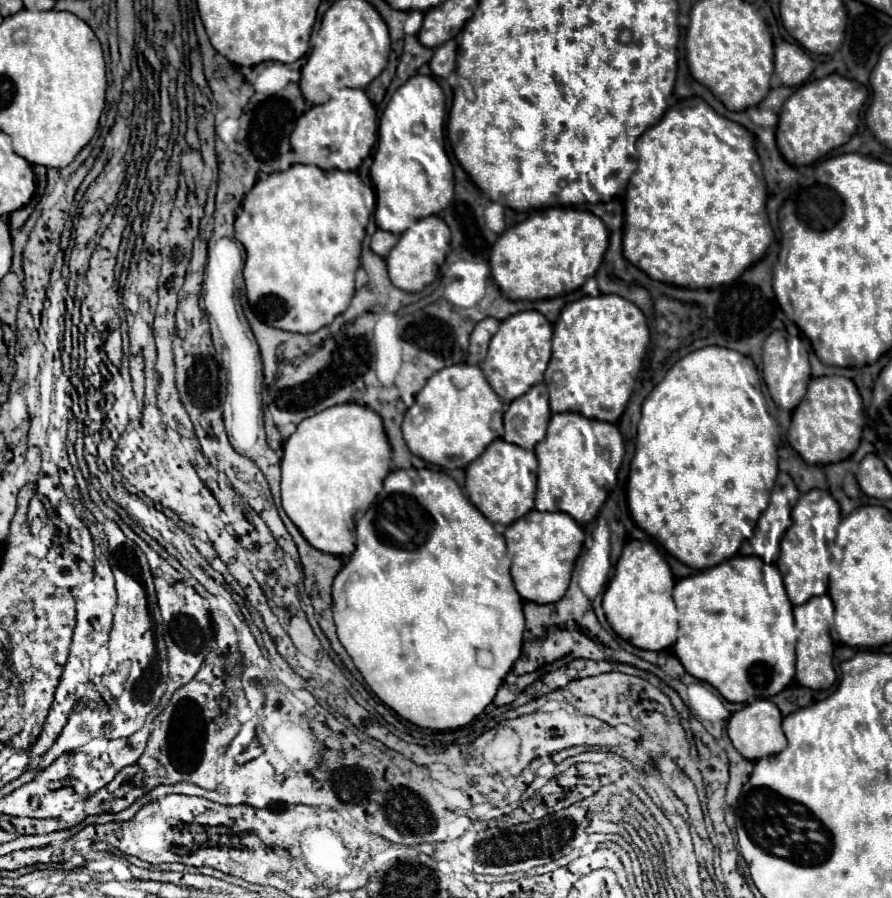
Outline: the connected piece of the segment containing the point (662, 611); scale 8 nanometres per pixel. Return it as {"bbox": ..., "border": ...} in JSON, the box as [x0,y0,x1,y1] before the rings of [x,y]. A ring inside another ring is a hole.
{"bbox":[602,540,678,652],"border":[[[630,540],[609,581],[603,593],[602,608],[612,630],[642,650],[660,652],[670,648],[676,642],[678,632],[676,606],[672,600],[674,576],[656,546],[642,540]]]}

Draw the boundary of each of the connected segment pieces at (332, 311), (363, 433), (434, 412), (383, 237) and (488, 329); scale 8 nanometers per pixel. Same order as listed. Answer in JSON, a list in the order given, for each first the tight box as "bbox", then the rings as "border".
[{"bbox":[234,164,376,334],"border":[[[294,164],[286,172],[274,172],[266,180],[258,180],[254,188],[246,194],[242,202],[242,212],[236,218],[234,230],[236,230],[236,240],[244,244],[246,248],[246,268],[244,268],[244,280],[246,280],[246,292],[248,292],[248,302],[252,310],[256,312],[262,322],[266,322],[272,328],[288,330],[288,332],[300,332],[300,334],[310,334],[316,332],[328,324],[334,322],[338,314],[342,314],[352,296],[354,296],[354,274],[360,266],[360,246],[364,240],[364,230],[366,224],[372,217],[376,205],[376,195],[371,185],[362,181],[360,176],[354,171],[342,170],[320,170],[318,166],[304,166],[304,164]]]},{"bbox":[282,402,392,556],"border":[[[354,402],[330,406],[314,414],[314,418],[302,420],[294,434],[286,440],[282,452],[282,508],[288,518],[314,548],[334,556],[350,556],[354,552],[356,518],[370,508],[376,494],[382,490],[382,480],[390,472],[388,462],[392,450],[382,418],[374,410]]]},{"bbox":[402,364,502,468],"border":[[[454,364],[436,372],[416,394],[416,402],[408,408],[402,432],[406,446],[424,462],[450,468],[466,468],[486,446],[498,438],[494,414],[502,412],[502,398],[494,394],[478,366]]]},{"bbox":[370,230,398,258],"border":[[[376,230],[376,234],[372,236],[370,248],[372,248],[378,256],[386,258],[388,252],[392,250],[392,246],[394,246],[396,242],[398,242],[398,236],[394,236],[394,234],[390,234],[390,232],[384,232],[384,230]]]},{"bbox":[470,318,500,354],"border":[[[484,318],[482,322],[476,324],[474,332],[470,334],[470,354],[486,354],[490,338],[496,334],[500,326],[500,320],[496,318]]]}]

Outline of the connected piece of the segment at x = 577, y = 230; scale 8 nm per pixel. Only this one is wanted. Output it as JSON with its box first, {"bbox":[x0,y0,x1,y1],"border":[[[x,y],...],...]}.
{"bbox":[490,207,608,300],"border":[[[550,207],[538,210],[524,222],[500,234],[490,256],[492,278],[510,300],[556,298],[564,292],[580,288],[588,276],[594,276],[604,258],[606,248],[608,248],[608,230],[598,216],[574,207]]]}

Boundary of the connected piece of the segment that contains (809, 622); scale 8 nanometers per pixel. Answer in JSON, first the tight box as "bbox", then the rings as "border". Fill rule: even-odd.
{"bbox":[794,596,836,690],"border":[[[829,596],[810,598],[810,602],[794,608],[794,622],[798,630],[796,680],[800,686],[812,688],[812,690],[828,690],[836,680],[836,672],[832,668],[834,644],[830,638],[834,611],[834,604]]]}

